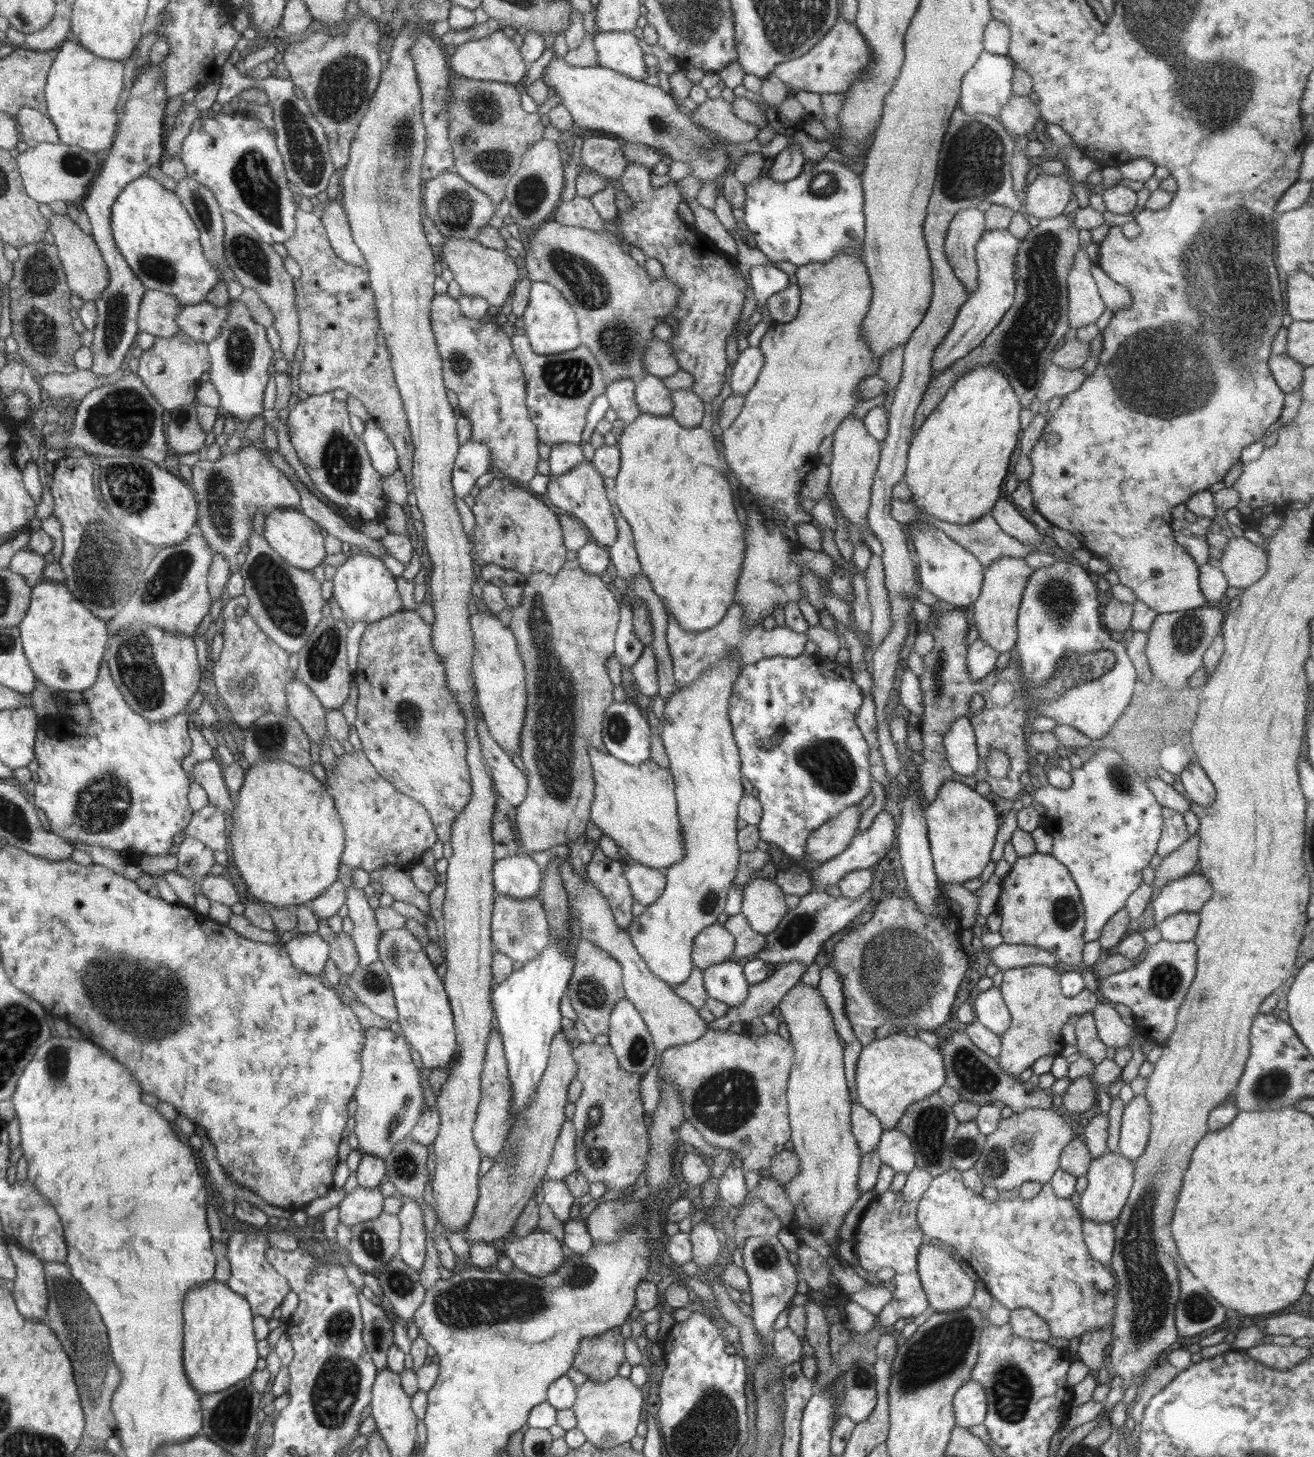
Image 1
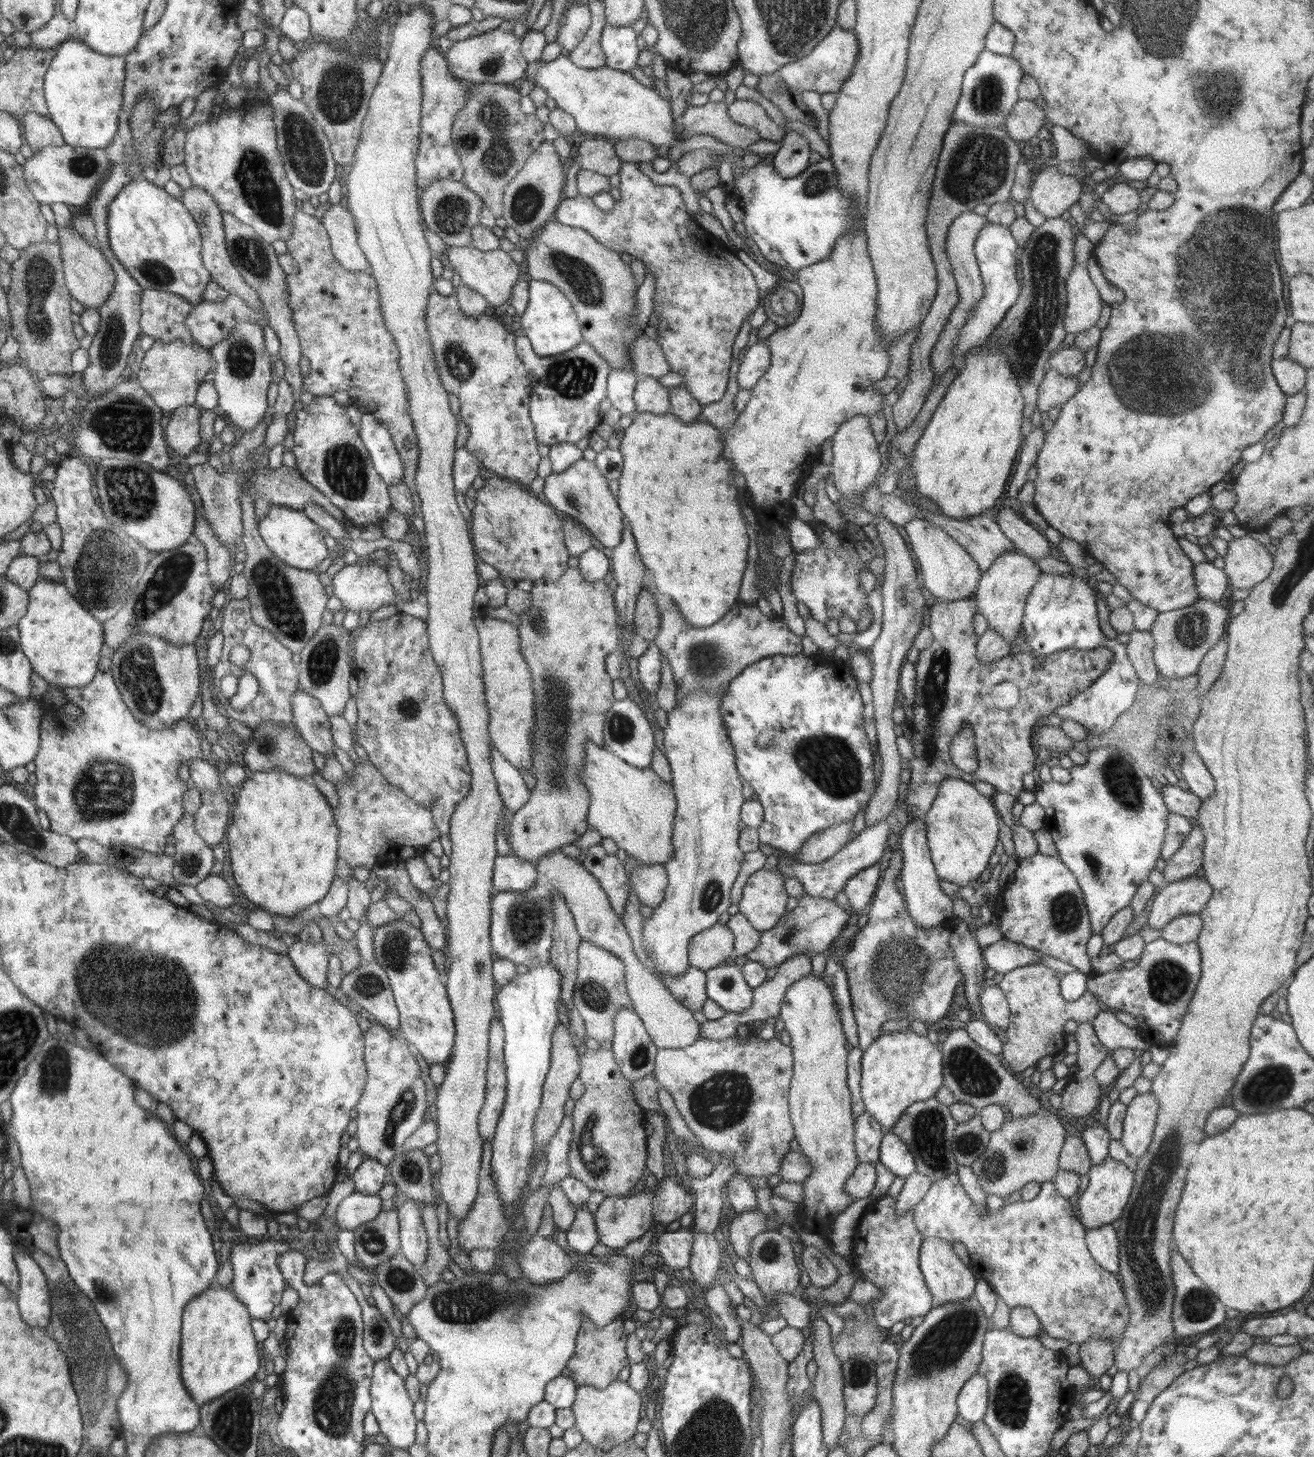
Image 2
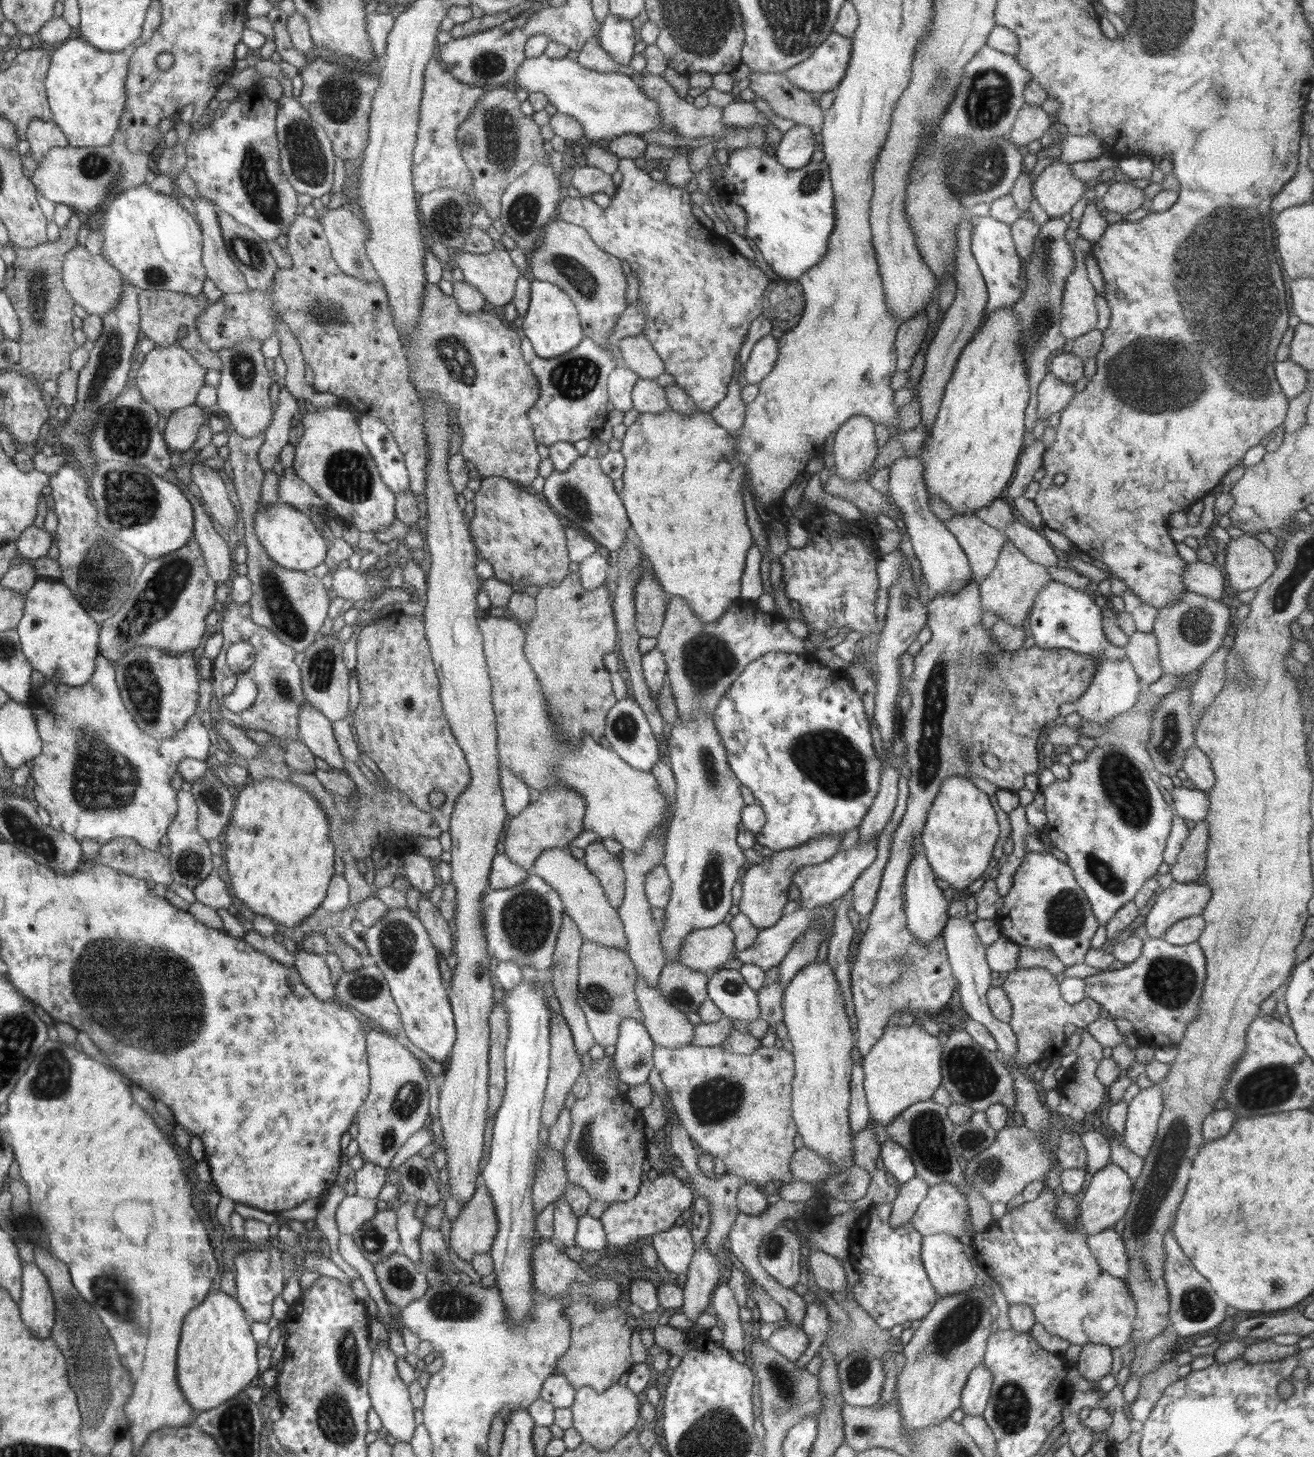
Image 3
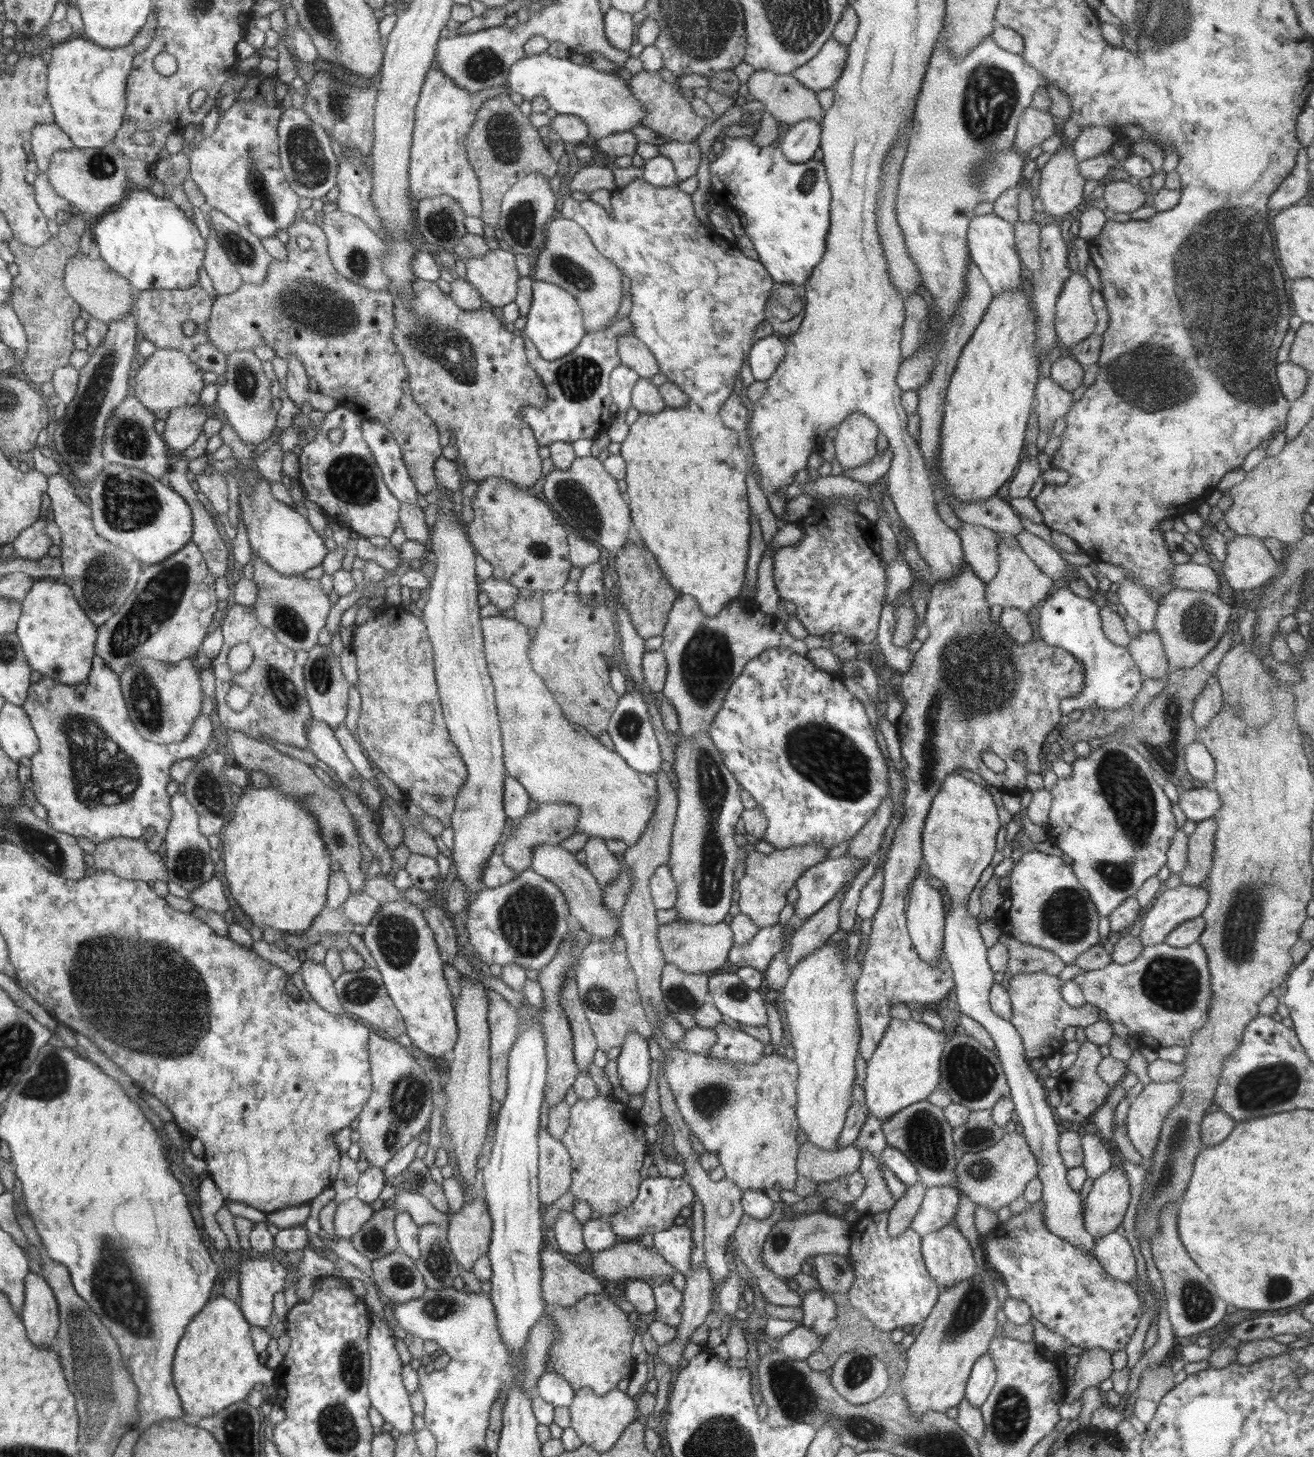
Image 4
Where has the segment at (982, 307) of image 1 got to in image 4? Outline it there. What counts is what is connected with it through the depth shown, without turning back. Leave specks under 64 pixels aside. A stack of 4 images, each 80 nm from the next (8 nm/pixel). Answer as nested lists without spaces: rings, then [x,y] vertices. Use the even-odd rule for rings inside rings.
[[[992,214],[976,215],[968,227],[967,245],[974,264],[990,285],[994,296],[1004,291],[1019,291],[1026,284],[1021,277],[1022,262],[1015,247],[1013,224]]]

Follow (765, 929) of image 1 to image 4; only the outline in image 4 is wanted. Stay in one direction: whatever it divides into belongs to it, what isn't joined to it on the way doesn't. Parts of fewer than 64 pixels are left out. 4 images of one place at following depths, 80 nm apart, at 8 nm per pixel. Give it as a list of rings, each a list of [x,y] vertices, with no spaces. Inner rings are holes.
[[[819,844],[774,849],[770,854],[764,854],[751,848],[742,854],[742,866],[736,881],[736,889],[740,892],[739,912],[745,914],[759,928],[779,924],[782,909],[787,905],[787,893],[795,888],[797,878],[812,865],[826,859],[830,848]]]

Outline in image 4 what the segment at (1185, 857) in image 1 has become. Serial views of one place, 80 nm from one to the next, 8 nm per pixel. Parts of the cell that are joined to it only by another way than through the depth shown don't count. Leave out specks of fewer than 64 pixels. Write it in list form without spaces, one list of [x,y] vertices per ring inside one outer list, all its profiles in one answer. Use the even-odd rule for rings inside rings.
[[[1216,819],[1196,823],[1195,831],[1187,842],[1187,865],[1180,874],[1182,884],[1196,887],[1206,884],[1213,863],[1216,831]]]

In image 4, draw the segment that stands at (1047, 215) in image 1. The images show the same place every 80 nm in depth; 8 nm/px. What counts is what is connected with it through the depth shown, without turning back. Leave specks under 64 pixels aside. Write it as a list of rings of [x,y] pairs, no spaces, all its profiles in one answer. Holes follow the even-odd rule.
[[[1068,147],[1058,151],[1058,154],[1052,156],[1051,160],[1040,170],[1040,187],[1035,196],[1042,200],[1050,220],[1061,220],[1083,205],[1085,180],[1078,172],[1078,164],[1072,154],[1072,148]]]

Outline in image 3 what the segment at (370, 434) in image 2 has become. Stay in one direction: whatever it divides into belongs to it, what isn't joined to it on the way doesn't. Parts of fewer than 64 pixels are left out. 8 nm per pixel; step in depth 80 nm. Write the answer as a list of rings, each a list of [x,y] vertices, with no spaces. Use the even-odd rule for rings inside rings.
[[[362,414],[359,429],[383,483],[395,495],[409,489],[410,479],[403,454],[388,427],[378,418]]]

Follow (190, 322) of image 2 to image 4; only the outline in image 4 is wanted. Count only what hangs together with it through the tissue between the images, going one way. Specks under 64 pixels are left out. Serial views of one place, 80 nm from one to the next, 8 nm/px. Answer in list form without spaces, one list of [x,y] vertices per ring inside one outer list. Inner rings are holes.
[[[207,208],[206,215],[210,218],[211,228],[244,281],[238,290],[214,298],[207,326],[212,344],[226,354],[251,350],[262,345],[270,346],[276,355],[286,359],[288,363],[286,391],[289,399],[298,408],[301,408],[304,402],[310,402],[314,409],[326,412],[339,404],[363,420],[374,420],[384,425],[401,448],[404,464],[418,495],[434,491],[438,487],[434,463],[442,455],[443,447],[438,441],[437,428],[411,395],[408,371],[393,341],[394,294],[389,289],[370,290],[360,287],[340,275],[329,257],[326,235],[321,225],[316,222],[297,219],[286,229],[289,234],[289,240],[285,244],[287,257],[281,261],[268,254],[259,236],[234,222],[226,214]],[[300,236],[310,240],[310,246],[306,250],[298,244]],[[310,378],[318,383],[317,394],[308,389]]]

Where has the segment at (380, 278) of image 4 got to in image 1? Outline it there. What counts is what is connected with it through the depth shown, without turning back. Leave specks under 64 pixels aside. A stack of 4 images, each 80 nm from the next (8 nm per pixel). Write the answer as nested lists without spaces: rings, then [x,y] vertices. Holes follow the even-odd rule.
[[[339,199],[336,201],[329,201],[325,204],[325,207],[326,210],[324,211],[321,221],[323,222],[323,227],[325,228],[327,237],[329,238],[330,246],[336,253],[336,256],[339,256],[344,262],[347,262],[350,265],[362,268],[366,267],[364,255],[359,249],[359,246],[354,242],[353,236],[351,235],[350,225],[342,203]]]

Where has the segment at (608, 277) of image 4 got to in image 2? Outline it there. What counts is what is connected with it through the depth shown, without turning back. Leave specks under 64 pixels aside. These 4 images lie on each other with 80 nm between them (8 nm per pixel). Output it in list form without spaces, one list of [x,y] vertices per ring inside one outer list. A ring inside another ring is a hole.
[[[556,220],[548,221],[524,248],[528,274],[532,280],[553,284],[572,303],[572,308],[581,324],[583,340],[592,345],[592,348],[610,365],[611,370],[631,370],[629,359],[631,342],[634,342],[635,338],[640,335],[644,335],[644,330],[637,328],[631,322],[637,295],[631,266],[624,264],[617,252],[600,244],[587,230],[565,228],[561,222]]]

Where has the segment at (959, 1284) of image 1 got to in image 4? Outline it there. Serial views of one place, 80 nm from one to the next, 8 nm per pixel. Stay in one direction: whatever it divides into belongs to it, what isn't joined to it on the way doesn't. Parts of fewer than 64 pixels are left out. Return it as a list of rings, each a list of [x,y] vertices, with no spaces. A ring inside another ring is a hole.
[[[954,1220],[946,1228],[921,1238],[922,1256],[928,1272],[939,1288],[971,1279],[977,1272],[972,1247],[962,1236]]]

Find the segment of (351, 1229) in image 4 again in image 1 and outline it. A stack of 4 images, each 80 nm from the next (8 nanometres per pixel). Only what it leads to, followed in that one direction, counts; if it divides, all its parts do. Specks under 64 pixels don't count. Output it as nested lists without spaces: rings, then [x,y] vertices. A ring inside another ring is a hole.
[[[355,1188],[338,1205],[339,1220],[352,1228],[366,1220],[374,1220],[383,1211],[383,1196],[380,1188]]]

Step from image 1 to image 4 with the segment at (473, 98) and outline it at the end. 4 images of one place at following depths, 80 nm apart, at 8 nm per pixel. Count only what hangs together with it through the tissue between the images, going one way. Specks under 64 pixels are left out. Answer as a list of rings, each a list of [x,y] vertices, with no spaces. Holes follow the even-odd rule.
[[[508,93],[487,100],[478,109],[470,133],[464,139],[464,148],[466,158],[478,178],[482,206],[479,218],[484,223],[493,229],[499,226],[502,198],[521,179],[527,178],[532,172],[540,172],[548,180],[556,176],[557,162],[550,156],[547,144]]]

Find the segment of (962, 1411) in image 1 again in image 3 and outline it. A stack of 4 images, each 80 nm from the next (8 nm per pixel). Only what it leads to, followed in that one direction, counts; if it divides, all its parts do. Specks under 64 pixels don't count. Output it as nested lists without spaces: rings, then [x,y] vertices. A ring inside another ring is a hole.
[[[982,1363],[972,1370],[961,1396],[961,1408],[965,1414],[972,1416],[982,1415],[990,1398],[993,1377],[988,1368]]]

